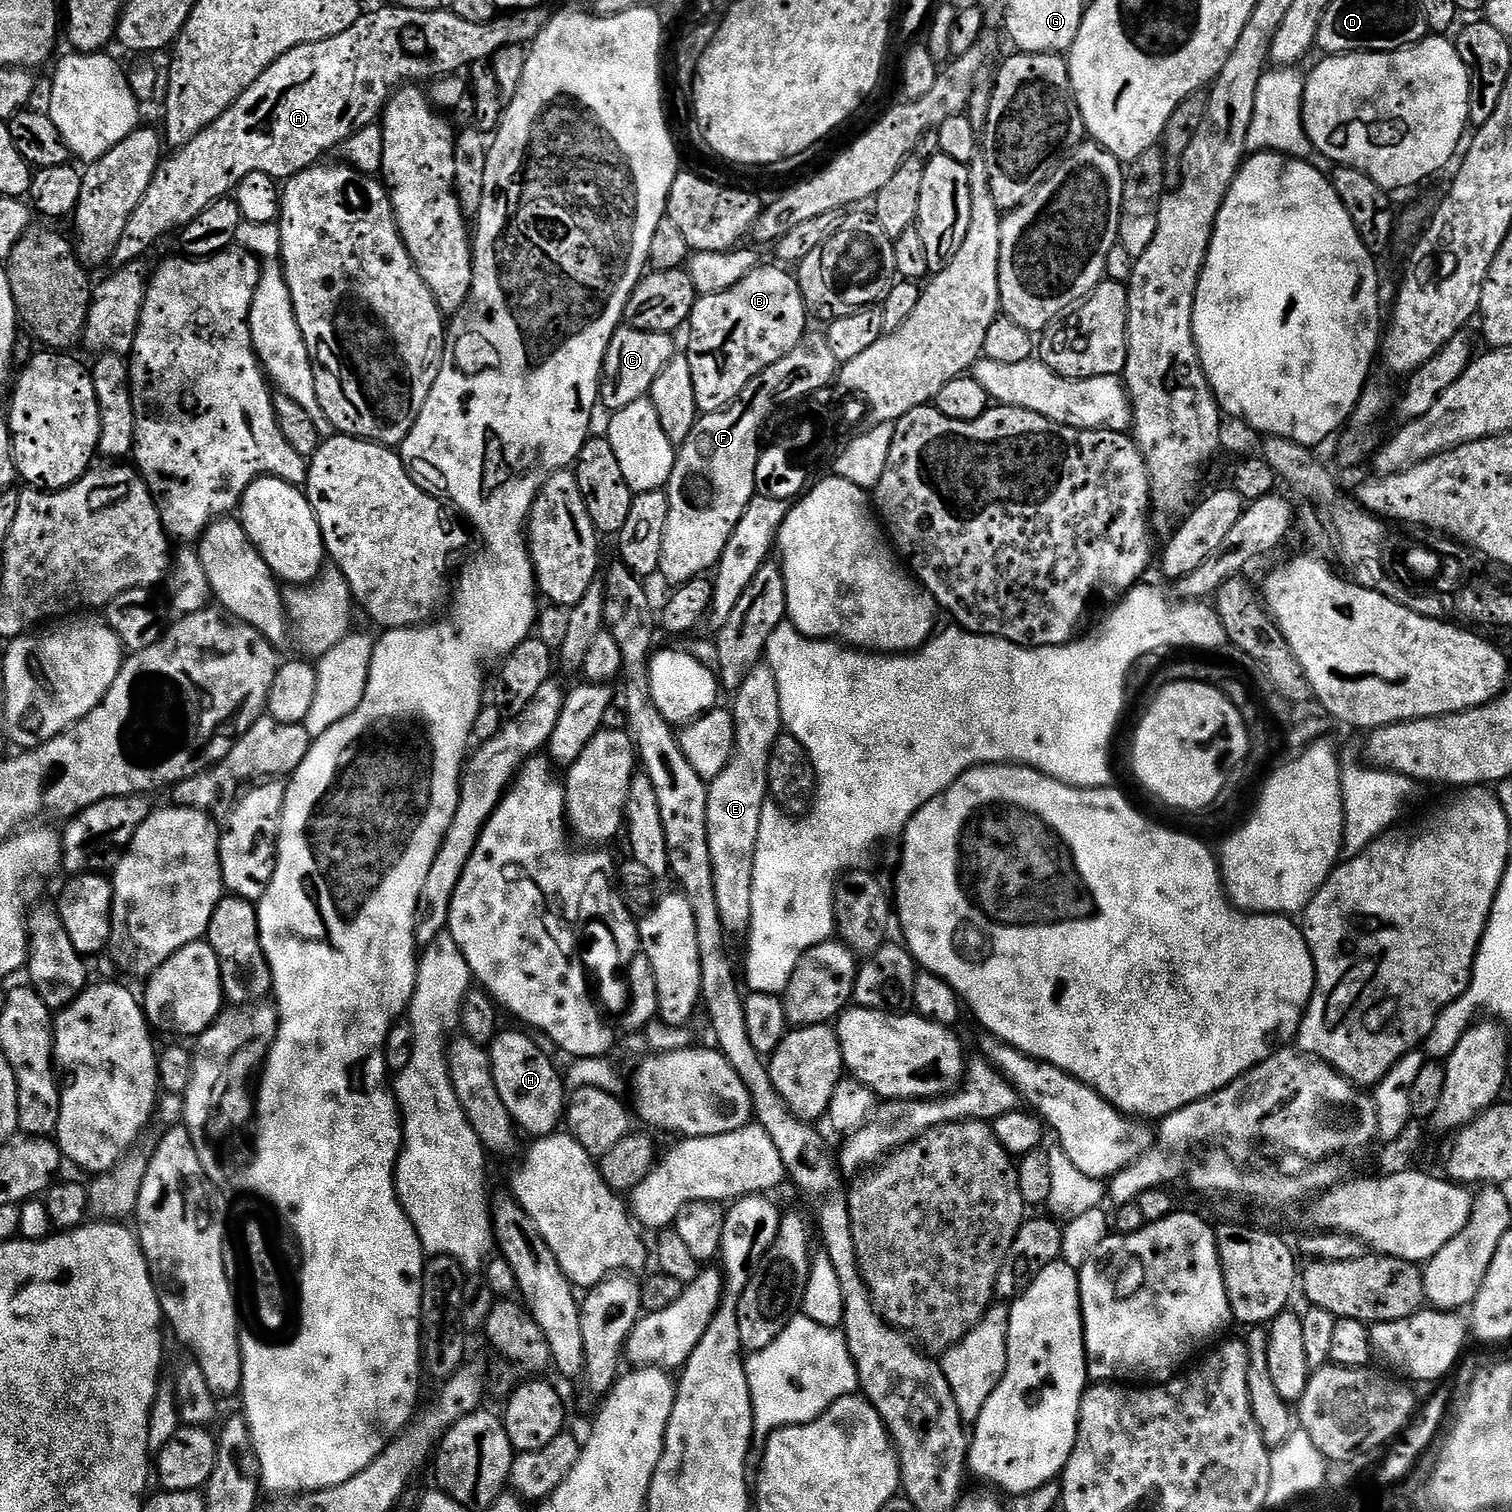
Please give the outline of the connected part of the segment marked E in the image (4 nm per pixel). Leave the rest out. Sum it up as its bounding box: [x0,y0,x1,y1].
[706,666,784,933]

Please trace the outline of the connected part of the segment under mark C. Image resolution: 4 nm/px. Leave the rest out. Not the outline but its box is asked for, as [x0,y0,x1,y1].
[599,326,678,410]

